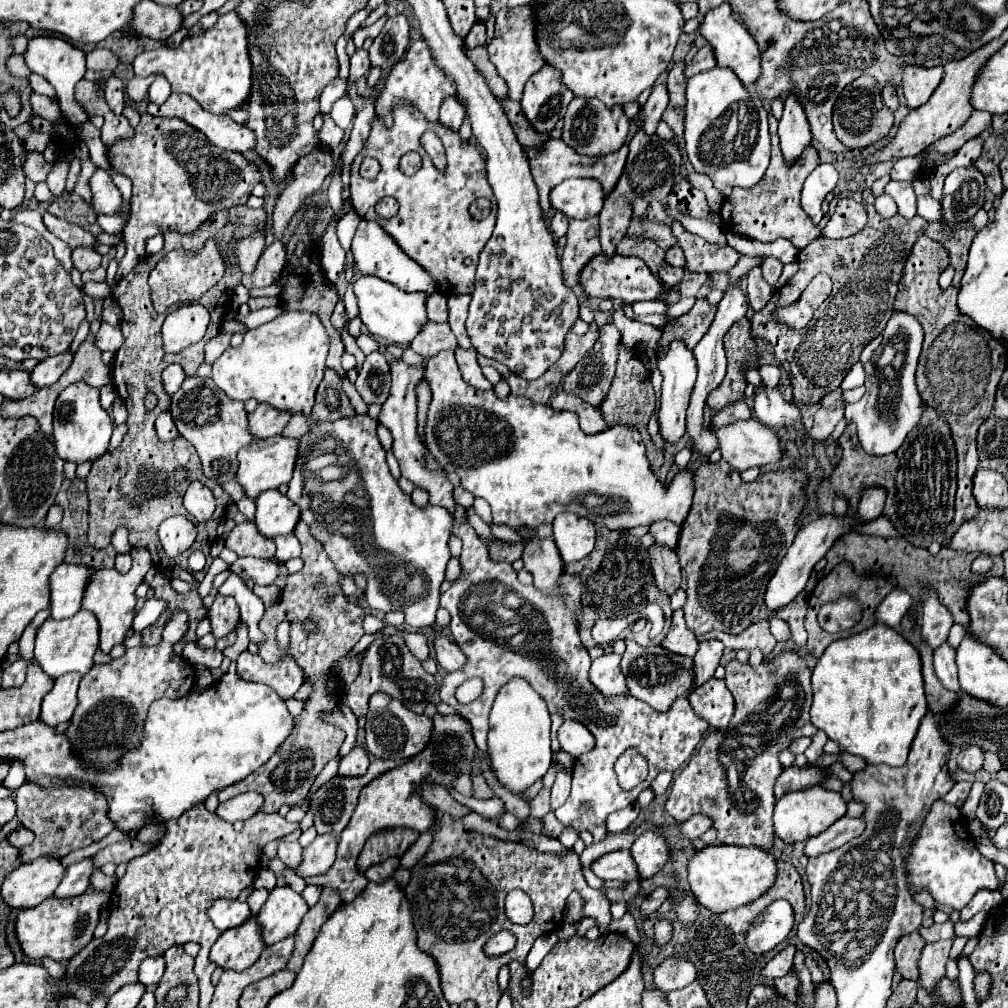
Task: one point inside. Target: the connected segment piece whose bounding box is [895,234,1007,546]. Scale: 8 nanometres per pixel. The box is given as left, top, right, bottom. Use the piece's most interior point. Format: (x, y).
(960, 366)

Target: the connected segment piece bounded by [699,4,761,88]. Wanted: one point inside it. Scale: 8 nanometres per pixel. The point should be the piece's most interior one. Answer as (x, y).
(733, 46)

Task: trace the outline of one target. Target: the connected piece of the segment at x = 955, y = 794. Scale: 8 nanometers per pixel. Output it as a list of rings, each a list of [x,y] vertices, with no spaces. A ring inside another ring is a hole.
[[[957,782],[957,784],[949,790],[949,794],[947,794],[947,796],[943,796],[943,800],[947,800],[949,804],[953,804],[953,806],[961,808],[961,806],[965,804],[967,796],[969,796],[971,784],[973,784],[973,782]]]

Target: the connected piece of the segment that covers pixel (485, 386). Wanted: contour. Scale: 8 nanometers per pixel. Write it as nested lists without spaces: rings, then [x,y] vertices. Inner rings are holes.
[[[457,348],[455,350],[455,360],[459,364],[459,370],[463,374],[463,380],[467,380],[471,386],[481,388],[481,390],[491,390],[493,384],[483,376],[479,364],[477,364],[477,352],[473,352],[473,348]]]

